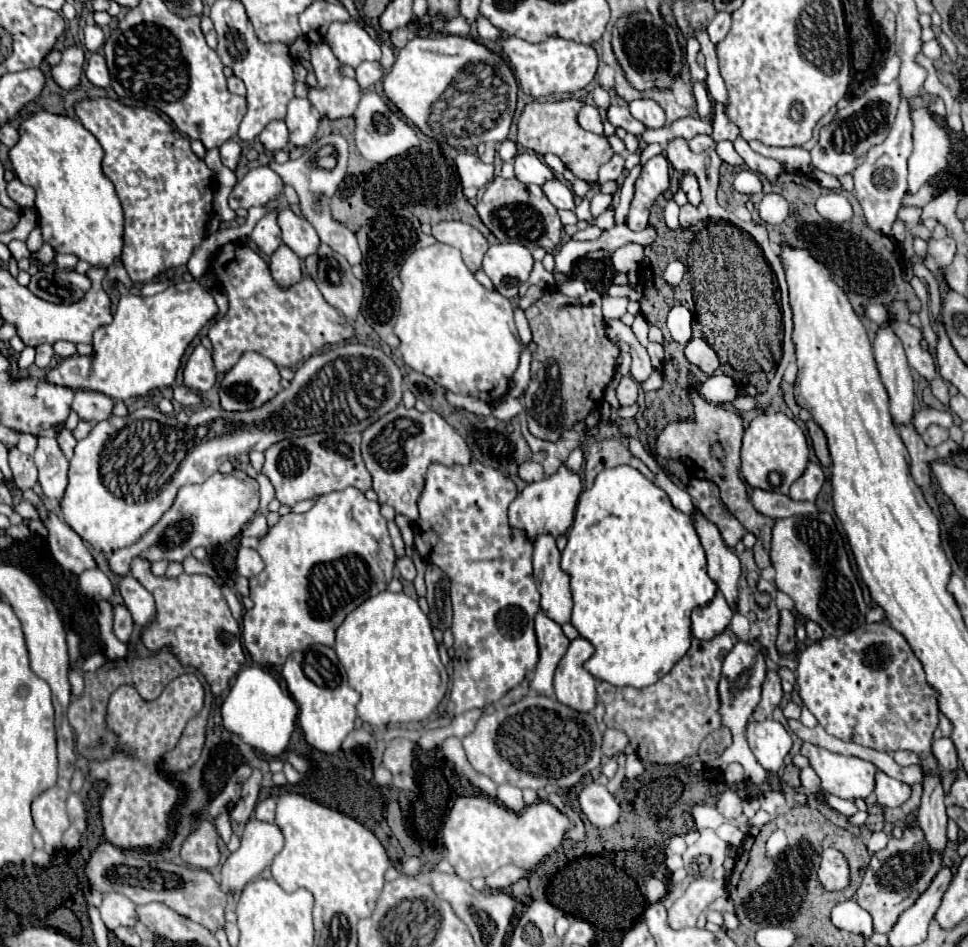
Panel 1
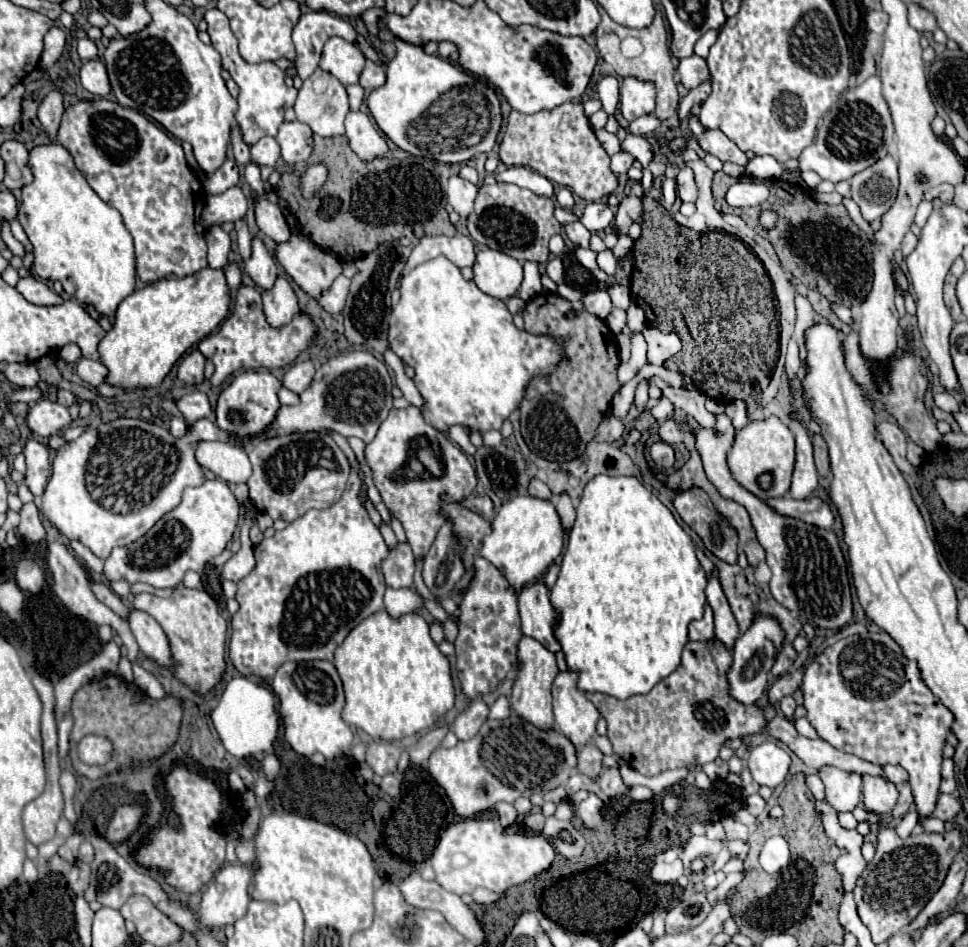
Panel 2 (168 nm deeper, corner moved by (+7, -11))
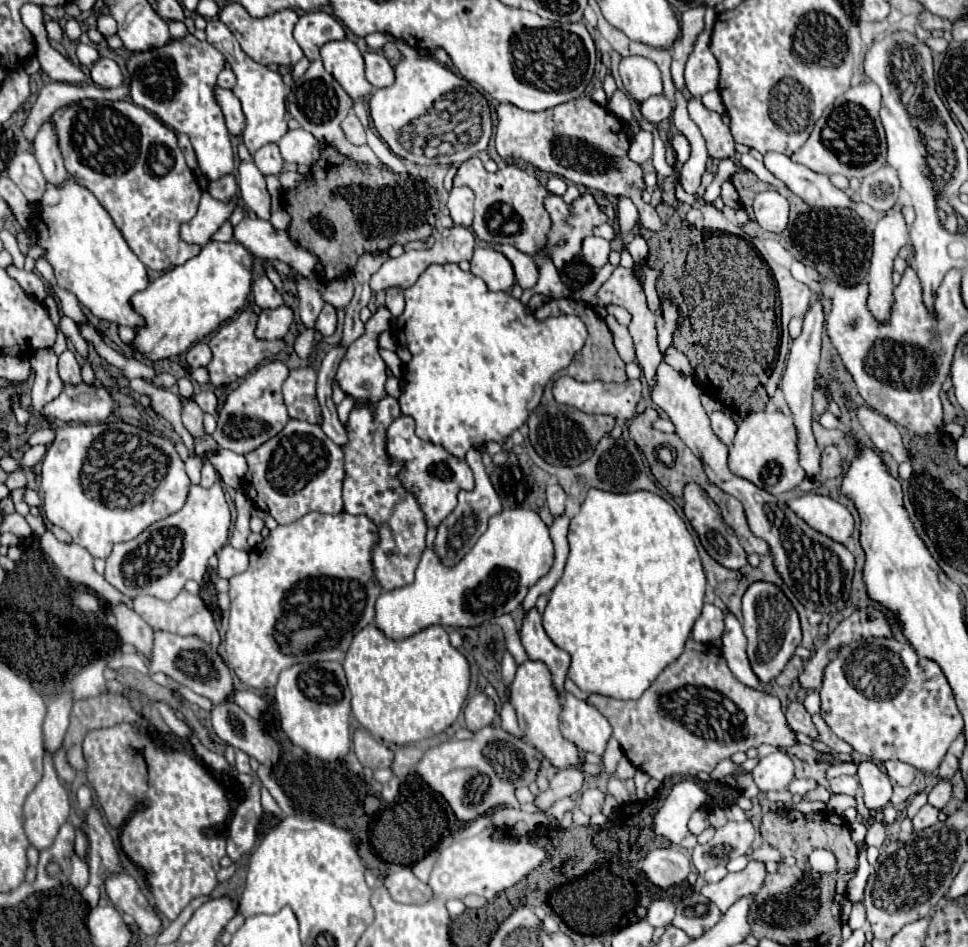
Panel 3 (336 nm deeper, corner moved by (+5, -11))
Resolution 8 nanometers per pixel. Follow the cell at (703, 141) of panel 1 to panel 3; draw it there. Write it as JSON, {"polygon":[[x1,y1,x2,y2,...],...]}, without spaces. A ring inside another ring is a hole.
{"polygon":[[678,132,678,134,672,138,672,148,674,148,676,160,678,160,680,164,684,164,684,162,690,158,690,144,688,144,688,140,684,138,684,134]]}

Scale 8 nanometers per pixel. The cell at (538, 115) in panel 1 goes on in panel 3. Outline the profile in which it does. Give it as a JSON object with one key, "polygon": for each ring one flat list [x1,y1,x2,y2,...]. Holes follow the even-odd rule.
{"polygon":[[576,98,566,104,560,104,556,108,544,110,544,112,524,112,512,104,500,104,498,106,498,128,496,128,496,152,500,158,514,158,522,160,546,174,560,176,572,184,584,186,588,190,597,190,606,196,628,196,638,209,640,214,640,228,646,228,653,232,658,231,658,212,651,204,643,201,644,180,642,180,642,168,628,160,628,134,624,128,624,122,618,120,612,112,598,106,590,98]]}

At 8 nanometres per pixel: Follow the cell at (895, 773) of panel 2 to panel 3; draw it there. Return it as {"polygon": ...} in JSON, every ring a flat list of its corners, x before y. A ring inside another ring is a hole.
{"polygon":[[886,762,884,766,886,766,886,772,888,772,890,780,900,784,900,786,908,786,914,780,916,770,910,764,904,764,904,762]]}

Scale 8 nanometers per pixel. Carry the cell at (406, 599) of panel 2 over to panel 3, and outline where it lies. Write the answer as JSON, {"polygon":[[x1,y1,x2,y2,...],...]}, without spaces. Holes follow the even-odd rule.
{"polygon":[[526,508,502,510,498,516,490,518,488,530,478,538,472,550,454,568,442,566,434,550,426,548,416,570,416,580,410,586,380,594,376,602,374,622,392,640,408,638,430,624,476,626,482,620,510,614,512,610,516,610,522,604,528,588,534,586,544,574,548,574,548,570,552,568,552,562,554,562,554,544,552,544,548,526,542,522,542,518,534,510,526,510]]}

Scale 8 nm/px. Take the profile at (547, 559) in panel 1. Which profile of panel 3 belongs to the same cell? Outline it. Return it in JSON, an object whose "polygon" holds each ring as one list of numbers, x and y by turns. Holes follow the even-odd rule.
{"polygon":[[536,608,528,610,524,614,522,620,522,628,520,628,520,640,528,652,530,660,542,660,550,672,552,672,552,680,556,690,560,692,560,696,564,694,562,684,566,678,566,670,570,666,570,654,560,650,546,634,544,626,542,626,542,616]]}

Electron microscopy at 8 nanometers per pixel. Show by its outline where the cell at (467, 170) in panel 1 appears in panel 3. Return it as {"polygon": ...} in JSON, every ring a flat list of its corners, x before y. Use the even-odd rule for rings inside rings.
{"polygon":[[454,186,448,198,448,210,458,226,470,226,474,218,474,192,466,186]]}

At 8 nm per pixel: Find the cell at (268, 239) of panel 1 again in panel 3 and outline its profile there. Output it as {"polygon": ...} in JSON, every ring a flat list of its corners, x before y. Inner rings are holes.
{"polygon":[[258,276,252,282,252,294,254,294,254,302,260,308,278,308,284,302,268,276]]}

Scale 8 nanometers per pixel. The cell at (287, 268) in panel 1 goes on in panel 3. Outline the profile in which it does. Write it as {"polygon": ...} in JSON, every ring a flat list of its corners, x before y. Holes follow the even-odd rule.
{"polygon":[[282,304,274,310,262,310,260,318,258,318,256,336,264,338,264,340,284,338,292,326,292,320,294,320,294,312,286,304]]}

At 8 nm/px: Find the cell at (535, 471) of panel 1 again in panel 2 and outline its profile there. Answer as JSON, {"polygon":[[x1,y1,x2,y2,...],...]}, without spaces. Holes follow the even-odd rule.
{"polygon":[[532,478,528,492,530,492,534,498,542,498,542,500,552,500,552,496,554,496,554,494,550,492,550,488,548,488,542,480,538,480,538,478]]}

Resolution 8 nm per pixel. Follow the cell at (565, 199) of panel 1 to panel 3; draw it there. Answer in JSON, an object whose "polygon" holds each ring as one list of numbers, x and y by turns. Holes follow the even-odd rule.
{"polygon":[[586,236,582,240,582,256,592,268,602,268,608,262,610,254,610,242,598,236]]}

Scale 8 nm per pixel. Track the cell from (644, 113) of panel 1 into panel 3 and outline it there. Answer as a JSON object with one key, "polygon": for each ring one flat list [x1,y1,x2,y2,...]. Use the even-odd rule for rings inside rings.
{"polygon":[[628,56,620,62,620,78,624,92,636,102,642,104,650,96,662,94,662,78,658,66,642,56]]}

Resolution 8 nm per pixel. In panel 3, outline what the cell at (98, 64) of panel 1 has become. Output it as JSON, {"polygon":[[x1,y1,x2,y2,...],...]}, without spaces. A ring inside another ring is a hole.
{"polygon":[[100,58,90,68,90,80,102,88,118,88,124,82,124,74,114,60]]}

